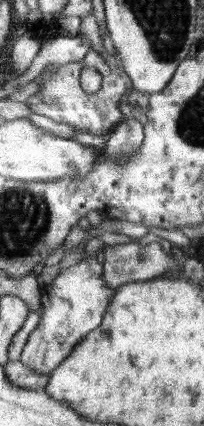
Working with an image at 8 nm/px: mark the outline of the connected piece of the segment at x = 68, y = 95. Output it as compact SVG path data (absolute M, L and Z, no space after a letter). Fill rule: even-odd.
M91 48L90 53L86 55L83 61L67 65L53 64L48 66L46 68L48 77L43 81L42 87L27 100L31 110L35 114L46 116L60 124L66 124L77 129L77 131L107 138L109 133L123 121L121 109L119 109L121 99L131 95L131 92L134 91L131 76L121 63L119 55L115 56L118 63L111 67L105 63L105 59L95 49ZM85 66L97 68L97 71L103 75L103 88L99 93L87 94L87 91L81 87L81 76Z

